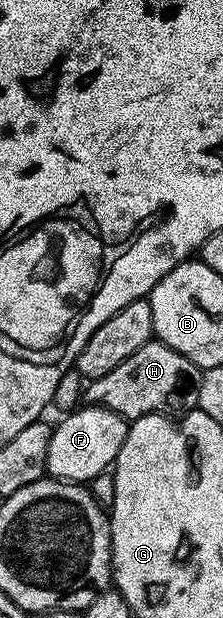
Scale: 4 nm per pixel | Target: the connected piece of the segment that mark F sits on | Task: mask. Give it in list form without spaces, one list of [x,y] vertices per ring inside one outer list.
[[[88,403],[64,414],[58,421],[61,422],[53,425],[51,443],[47,447],[45,471],[56,480],[74,483],[91,482],[95,475],[106,472],[112,466],[123,447],[123,439],[127,439],[130,426],[130,422],[115,411]]]

